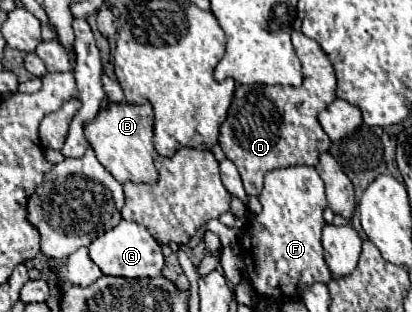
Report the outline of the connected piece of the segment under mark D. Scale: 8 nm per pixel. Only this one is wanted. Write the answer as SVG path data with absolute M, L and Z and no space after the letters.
M302 31L292 33L292 45L302 61L304 69L304 83L300 87L266 87L266 85L238 85L234 91L232 105L228 109L226 121L220 125L220 147L224 155L238 167L244 189L248 195L260 195L264 185L264 175L274 169L290 167L290 165L316 165L318 155L330 149L330 139L318 123L318 113L328 107L336 99L336 75L328 55L324 55L322 47L306 37Z

